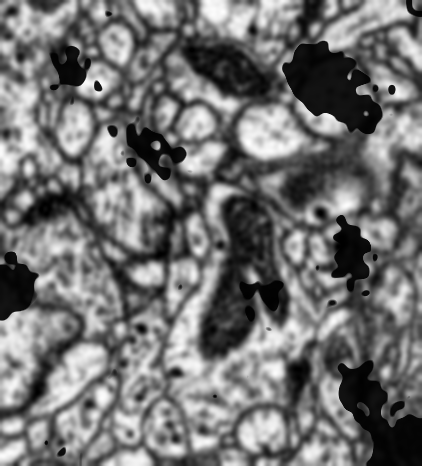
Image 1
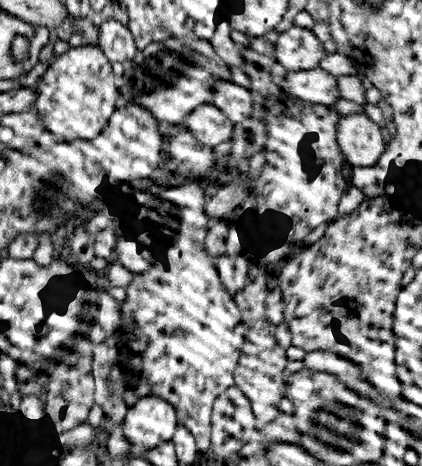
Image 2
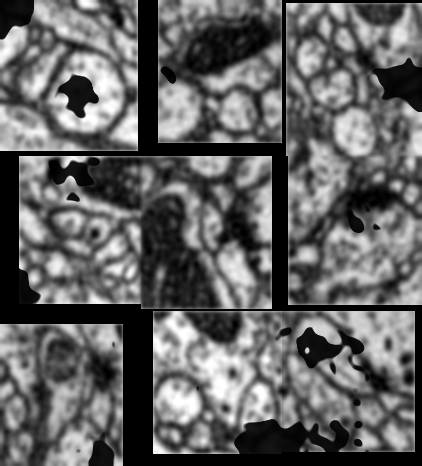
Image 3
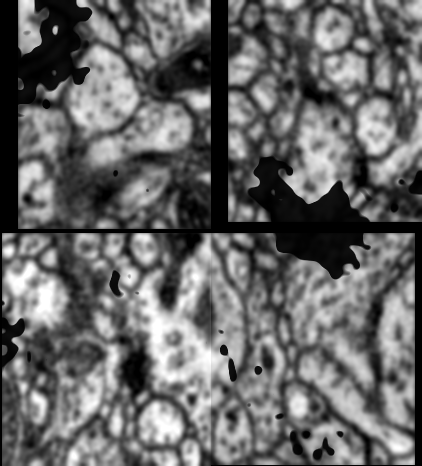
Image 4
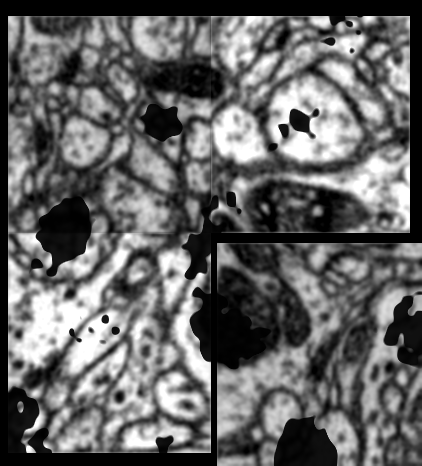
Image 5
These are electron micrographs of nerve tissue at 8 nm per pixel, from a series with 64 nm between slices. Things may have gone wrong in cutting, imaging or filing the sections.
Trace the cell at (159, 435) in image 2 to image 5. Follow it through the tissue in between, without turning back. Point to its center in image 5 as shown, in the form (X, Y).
(282, 417)

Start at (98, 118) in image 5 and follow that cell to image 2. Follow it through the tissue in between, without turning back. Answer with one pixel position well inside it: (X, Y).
(317, 87)

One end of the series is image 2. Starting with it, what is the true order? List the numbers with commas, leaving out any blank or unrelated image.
2, 4, 1, 3, 5

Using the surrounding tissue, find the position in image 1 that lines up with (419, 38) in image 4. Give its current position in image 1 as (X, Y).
(32, 44)

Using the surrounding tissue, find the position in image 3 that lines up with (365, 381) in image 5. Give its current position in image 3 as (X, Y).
(44, 394)

